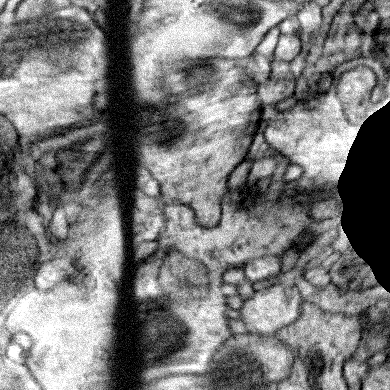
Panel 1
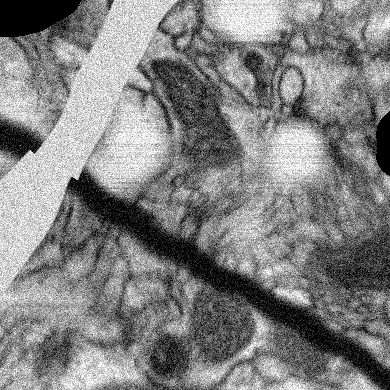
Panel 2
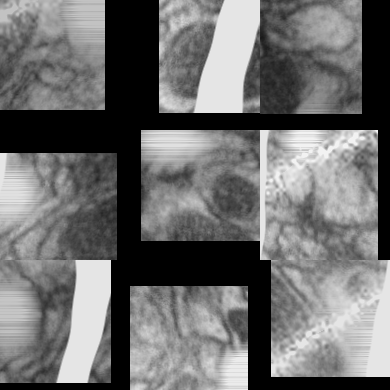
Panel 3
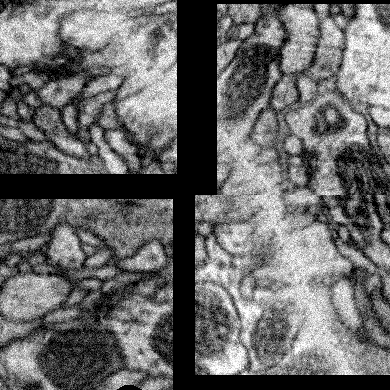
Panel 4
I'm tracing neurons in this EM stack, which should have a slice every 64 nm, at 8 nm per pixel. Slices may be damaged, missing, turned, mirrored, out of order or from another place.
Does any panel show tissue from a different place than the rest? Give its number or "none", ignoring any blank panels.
none

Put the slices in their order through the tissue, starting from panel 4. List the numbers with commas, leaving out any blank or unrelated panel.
4, 3, 2, 1

